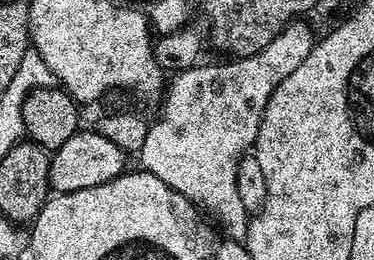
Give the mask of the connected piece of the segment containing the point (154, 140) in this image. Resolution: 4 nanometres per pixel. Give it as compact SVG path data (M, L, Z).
M293 19L257 54L233 60L233 65L197 63L190 69L177 72L171 78L172 86L171 81L167 86L169 89L164 99L164 114L148 126L146 143L142 143L138 154L138 160L144 164L141 165L143 172L158 175L162 183L178 191L197 209L207 214L231 241L243 242L247 238L250 220L246 207L242 207L242 195L238 195L236 176L240 159L256 144L270 95L274 95L274 91L280 86L282 79L290 75L290 71L302 67L302 62L306 60L306 55L310 55L317 40L317 34L312 34L311 27L304 19Z

